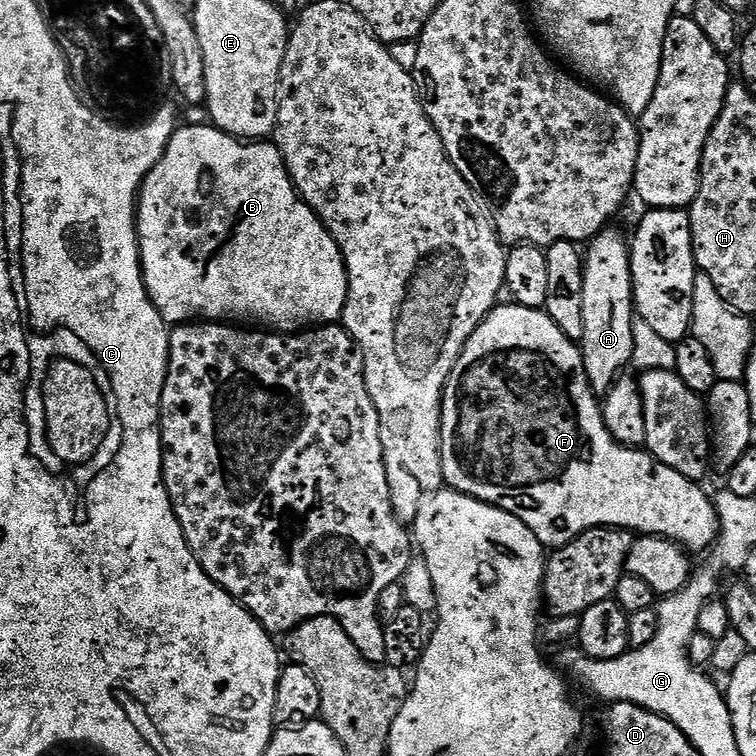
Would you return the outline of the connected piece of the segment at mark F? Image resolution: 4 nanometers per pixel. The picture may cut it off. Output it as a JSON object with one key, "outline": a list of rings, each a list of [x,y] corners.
{"outline":[[[508,302],[505,308],[497,306],[478,325],[474,334],[470,334],[444,387],[444,401],[441,406],[441,458],[444,482],[451,491],[473,496],[483,504],[492,504],[495,508],[514,514],[548,550],[566,546],[571,540],[591,528],[627,528],[633,533],[645,536],[664,536],[692,554],[702,551],[703,548],[711,549],[715,545],[717,536],[720,535],[720,517],[716,515],[713,497],[708,497],[700,489],[701,485],[697,481],[678,474],[678,470],[665,468],[662,462],[653,460],[652,453],[647,450],[628,448],[625,444],[616,441],[608,428],[608,423],[604,421],[601,401],[588,380],[577,341],[566,338],[566,334],[558,330],[558,326],[548,317],[548,313],[539,308],[526,309],[515,302]]]}

